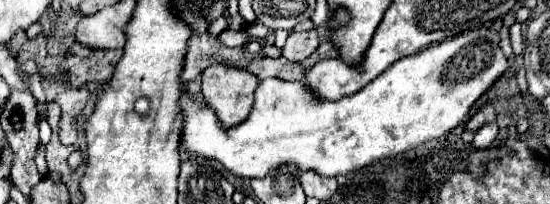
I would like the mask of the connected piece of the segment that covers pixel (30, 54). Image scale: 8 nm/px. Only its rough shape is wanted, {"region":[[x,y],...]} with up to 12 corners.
{"region":[[44,34],[28,40],[16,62],[32,60],[42,70],[48,58]]}

